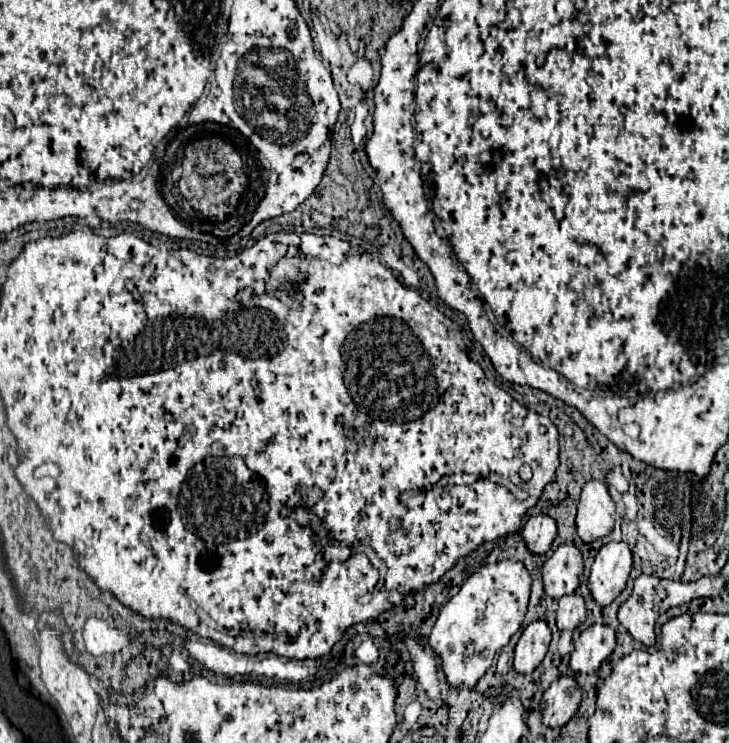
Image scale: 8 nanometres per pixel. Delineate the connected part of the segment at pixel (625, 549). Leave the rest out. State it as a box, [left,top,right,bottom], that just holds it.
[590,541,632,605]

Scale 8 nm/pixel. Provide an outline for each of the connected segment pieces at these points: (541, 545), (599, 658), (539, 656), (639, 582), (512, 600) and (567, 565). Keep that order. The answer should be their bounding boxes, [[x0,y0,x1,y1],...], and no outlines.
[[522,513,556,553],[570,625,616,673],[514,619,552,673],[618,575,658,647],[430,559,532,687],[542,543,582,599]]

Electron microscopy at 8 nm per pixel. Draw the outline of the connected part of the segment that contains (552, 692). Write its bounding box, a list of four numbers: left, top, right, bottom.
[542,675,582,727]

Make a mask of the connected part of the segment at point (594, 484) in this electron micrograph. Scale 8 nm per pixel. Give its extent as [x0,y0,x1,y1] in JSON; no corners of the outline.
[576,481,614,543]

